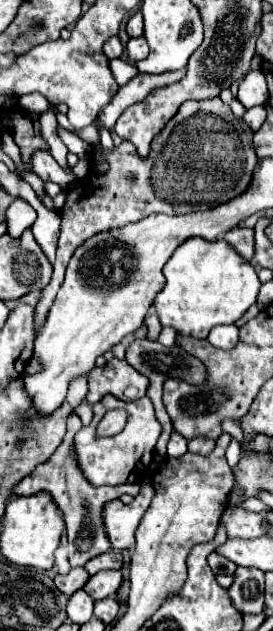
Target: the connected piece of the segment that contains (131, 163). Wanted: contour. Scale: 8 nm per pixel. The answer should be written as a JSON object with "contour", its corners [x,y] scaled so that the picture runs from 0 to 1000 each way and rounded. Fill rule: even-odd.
{"contour":[[[802,154],[780,157],[744,157],[744,160],[678,160],[656,176],[641,179],[634,189],[619,189],[604,195],[604,201],[590,204],[590,211],[553,223],[553,236],[538,252],[516,252],[495,230],[473,223],[451,223],[436,233],[414,236],[377,236],[363,233],[363,242],[385,246],[399,268],[385,274],[363,274],[355,268],[333,265],[326,277],[311,284],[297,284],[297,303],[275,300],[260,309],[245,303],[245,315],[231,326],[223,341],[223,366],[216,372],[216,388],[209,388],[209,414],[194,420],[194,439],[187,448],[165,455],[165,461],[150,461],[150,474],[143,483],[128,490],[128,521],[143,521],[165,509],[165,496],[179,493],[216,452],[231,445],[238,436],[238,423],[267,404],[267,395],[282,388],[297,388],[297,382],[311,382],[319,376],[333,376],[341,369],[429,360],[429,357],[458,357],[480,350],[509,350],[531,347],[553,338],[612,338],[612,341],[678,341],[678,338],[707,338],[729,331],[773,331],[802,322],[824,322],[868,309],[883,309],[897,303],[897,296],[919,287],[919,274],[941,261],[941,246],[927,236],[927,208],[883,195],[875,189],[853,185],[846,173],[832,163],[817,163]],[[473,281],[495,281],[495,290],[473,290]]]}

